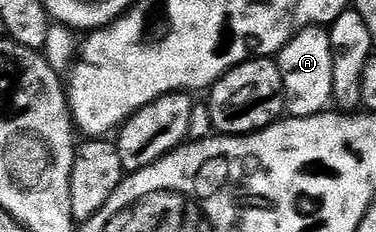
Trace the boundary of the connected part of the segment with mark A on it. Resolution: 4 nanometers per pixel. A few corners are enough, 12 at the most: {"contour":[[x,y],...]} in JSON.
{"contour":[[302,28],[278,52],[285,112],[307,118],[333,99],[331,38]]}

